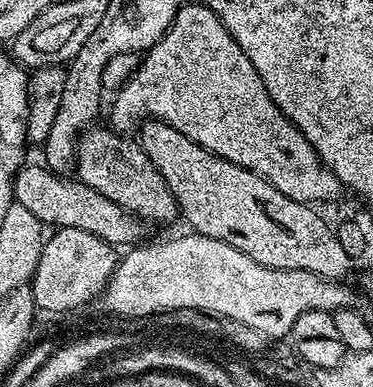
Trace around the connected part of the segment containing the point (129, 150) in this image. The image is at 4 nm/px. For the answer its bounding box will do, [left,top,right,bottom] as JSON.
[76,124,179,223]

